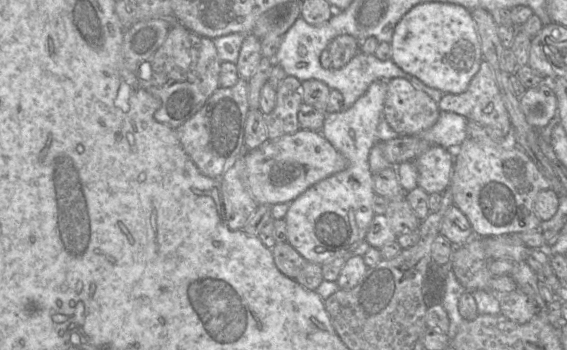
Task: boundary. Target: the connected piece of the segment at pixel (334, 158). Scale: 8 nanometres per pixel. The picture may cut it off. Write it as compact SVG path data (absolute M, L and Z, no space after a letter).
M300 128L295 133L246 150L243 182L257 204L290 203L313 184L346 166L347 159L320 131Z

